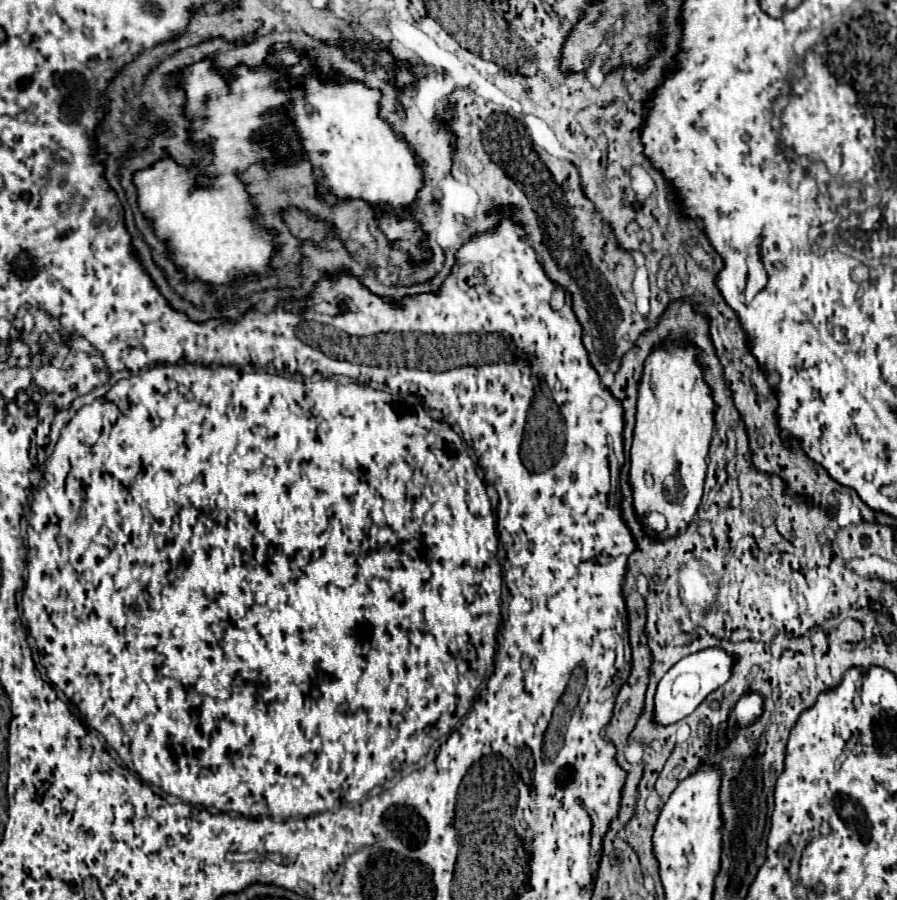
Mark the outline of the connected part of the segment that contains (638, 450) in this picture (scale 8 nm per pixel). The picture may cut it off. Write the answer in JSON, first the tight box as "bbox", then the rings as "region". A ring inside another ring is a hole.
{"bbox":[628,345,714,541],"region":[[[670,345],[654,351],[644,365],[638,391],[628,483],[632,487],[636,517],[646,517],[652,511],[666,517],[668,529],[662,541],[688,529],[700,505],[706,455],[714,429],[712,415],[714,403],[702,379],[702,369],[696,363],[696,349],[692,345]]]}

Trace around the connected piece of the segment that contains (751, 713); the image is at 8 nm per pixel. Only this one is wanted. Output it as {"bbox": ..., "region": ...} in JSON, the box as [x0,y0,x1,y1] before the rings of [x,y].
{"bbox":[732,693,762,725],"region":[[[750,693],[750,695],[744,695],[736,703],[732,717],[734,717],[734,721],[738,721],[742,725],[748,725],[760,715],[760,711],[762,711],[762,697],[756,695],[756,693]]]}

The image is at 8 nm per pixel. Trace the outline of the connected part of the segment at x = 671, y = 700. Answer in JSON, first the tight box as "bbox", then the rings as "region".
{"bbox":[652,647,732,725],"region":[[[718,647],[692,653],[692,655],[684,657],[682,661],[678,661],[674,667],[668,669],[668,673],[660,679],[660,683],[656,687],[654,715],[652,715],[654,723],[672,725],[672,723],[684,719],[686,715],[690,715],[704,701],[704,697],[708,693],[712,693],[714,689],[718,689],[722,683],[728,681],[730,667],[732,667],[732,657]]]}

